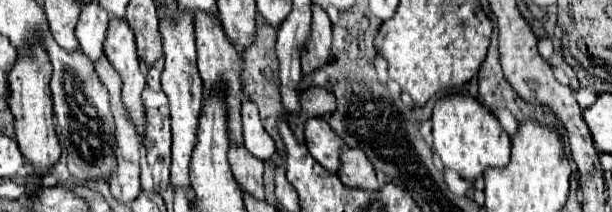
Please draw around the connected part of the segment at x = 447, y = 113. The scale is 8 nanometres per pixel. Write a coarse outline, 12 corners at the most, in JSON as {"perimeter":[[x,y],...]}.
{"perimeter":[[442,96],[434,150],[462,178],[510,162],[510,136],[472,96]]}

